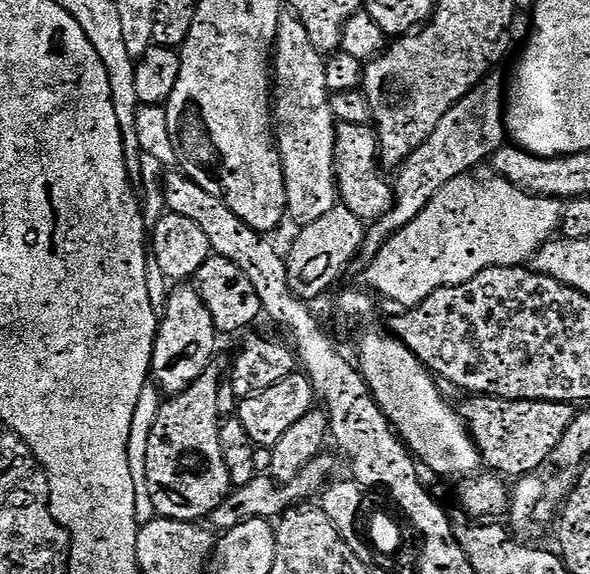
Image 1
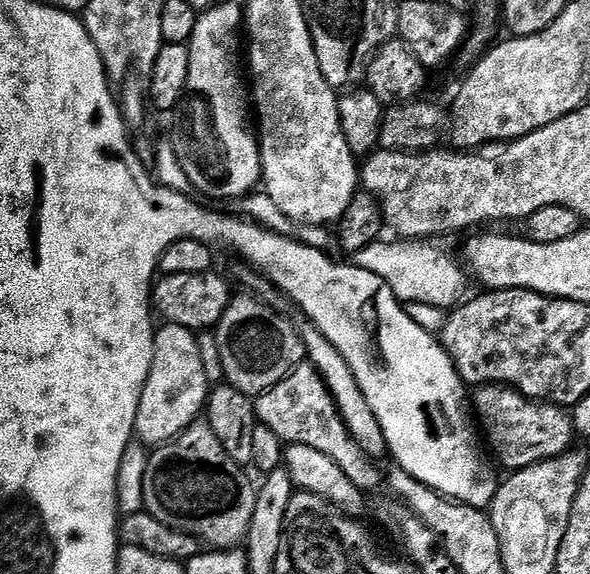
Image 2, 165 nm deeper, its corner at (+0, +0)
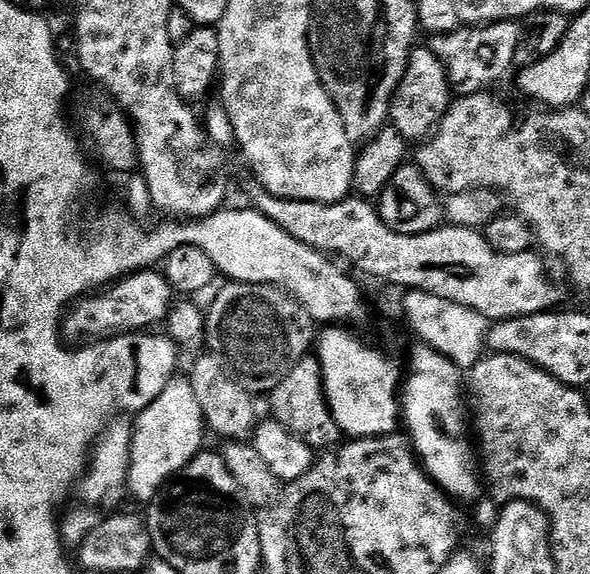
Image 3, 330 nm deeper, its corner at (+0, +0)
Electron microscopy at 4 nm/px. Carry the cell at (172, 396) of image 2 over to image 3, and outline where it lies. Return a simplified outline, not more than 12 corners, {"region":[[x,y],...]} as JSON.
{"region":[[191,379],[135,417],[126,488],[153,500],[205,447]]}

